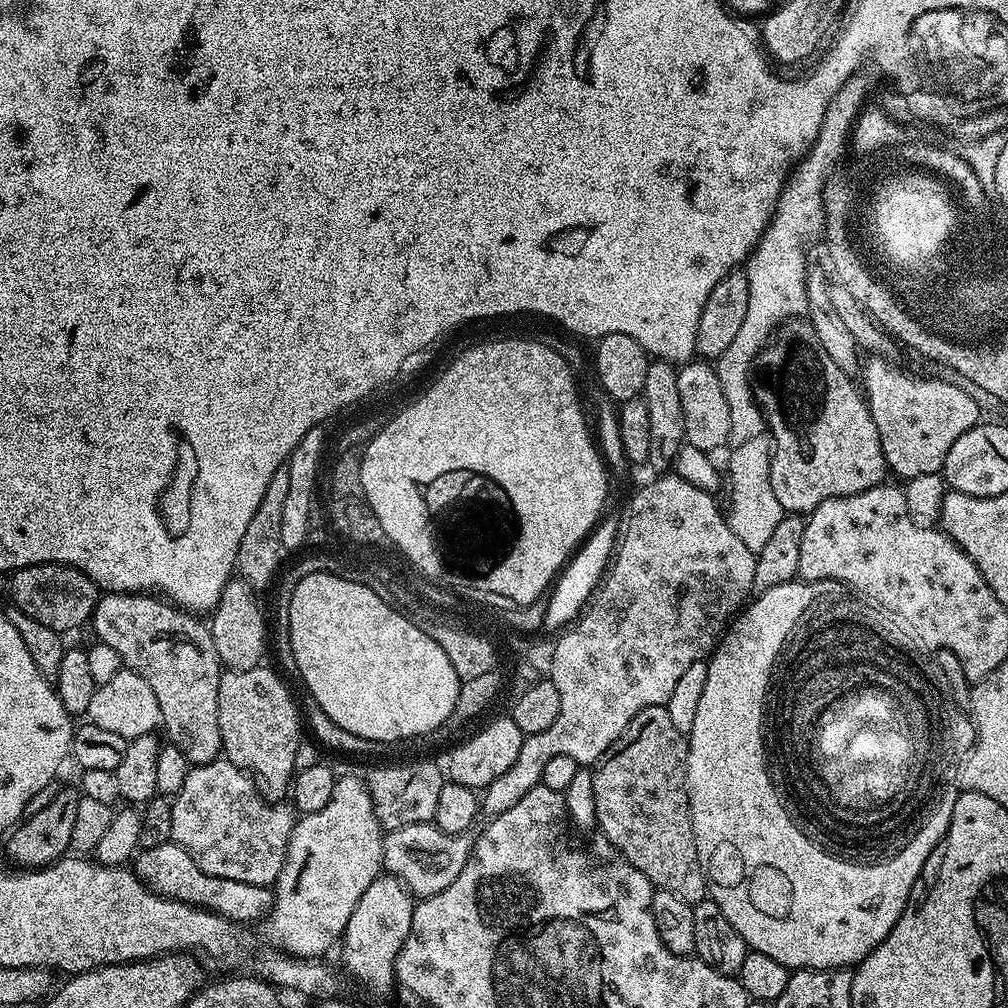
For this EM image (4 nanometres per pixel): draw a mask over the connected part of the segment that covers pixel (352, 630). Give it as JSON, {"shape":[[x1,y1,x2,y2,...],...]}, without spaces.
{"shape":[[314,573,295,586,293,596,288,602,288,608,289,638,292,647,291,663,296,663,296,668,300,671,305,686,308,687,307,695,316,700,318,706,322,706,322,710,326,710,326,714,330,714,330,718,334,722,338,722,338,726,342,726,342,730,367,740,407,742,413,738,426,736,436,728,443,728,445,722,452,717,452,711,458,702,462,681,458,678,458,674,454,674,454,666,450,666,450,658,446,658,446,650,442,650,442,646,438,646,438,642,434,642,434,638,430,638,427,630,423,627,419,628,414,621,407,620,409,617,403,611,392,608,371,588,358,582,348,581,346,578,336,577,334,574]]}

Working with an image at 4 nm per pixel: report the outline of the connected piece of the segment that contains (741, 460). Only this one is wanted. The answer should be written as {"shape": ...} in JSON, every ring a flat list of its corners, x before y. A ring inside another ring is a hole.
{"shape":[[767,435,752,437,748,442,732,448,726,468,726,488,732,491,732,505,726,508,726,519,730,530,738,534,746,550,758,553,762,546,774,535,778,522,786,515,778,502,774,489,770,487,770,462,772,461,772,441]]}

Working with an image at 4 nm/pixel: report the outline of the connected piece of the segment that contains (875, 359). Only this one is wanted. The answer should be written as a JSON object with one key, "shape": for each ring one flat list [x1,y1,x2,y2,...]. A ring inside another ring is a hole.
{"shape":[[872,354,862,364,862,391,868,402,868,409,878,426,878,438,882,442,882,454,889,469,905,481,915,476,936,474,950,454,950,446,966,434,975,424,981,423,982,411,974,399,956,386,950,386,928,376,915,376,903,372,896,364,887,364,885,357]]}

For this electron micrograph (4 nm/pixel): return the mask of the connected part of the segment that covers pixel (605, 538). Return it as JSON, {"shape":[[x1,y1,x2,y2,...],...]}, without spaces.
{"shape":[[607,511,599,524,589,533,580,548,573,553,568,563,561,569,551,592,549,604,545,614,543,627,553,632,565,629,589,603,595,590,599,587,604,573,613,557,615,546,622,530,622,516,616,512]]}

